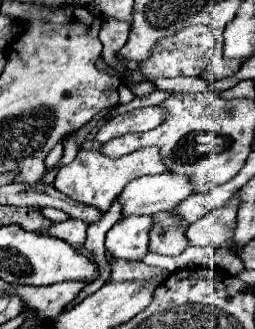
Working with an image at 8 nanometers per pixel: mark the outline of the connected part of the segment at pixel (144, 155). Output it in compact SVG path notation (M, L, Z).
M144 148L136 150L132 154L126 154L122 158L104 158L98 150L80 150L76 160L68 166L62 166L54 178L54 186L58 192L66 194L68 198L82 202L86 206L96 206L100 212L106 212L110 204L116 200L120 190L132 180L148 174L162 174L164 166L160 166L160 156L156 148Z

